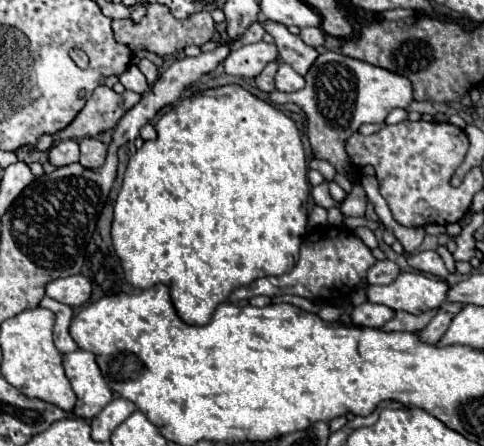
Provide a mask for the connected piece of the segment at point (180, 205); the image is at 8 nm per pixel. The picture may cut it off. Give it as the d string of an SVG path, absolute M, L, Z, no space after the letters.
M224 85L216 89L206 89L202 93L196 93L188 99L182 99L176 107L164 113L156 123L156 141L144 141L144 145L132 155L128 161L124 183L118 193L118 199L114 203L114 219L112 219L112 243L114 251L122 263L124 277L130 285L138 289L148 289L154 283L164 283L170 287L170 299L174 303L174 309L182 321L188 325L206 325L214 313L214 309L228 299L228 295L242 287L252 283L258 277L266 275L284 275L298 263L298 249L302 243L302 233L306 233L306 219L308 219L308 195L310 195L310 183L308 183L308 163L304 155L304 145L300 139L300 131L292 119L288 119L282 111L274 109L270 103L256 99L240 85Z

